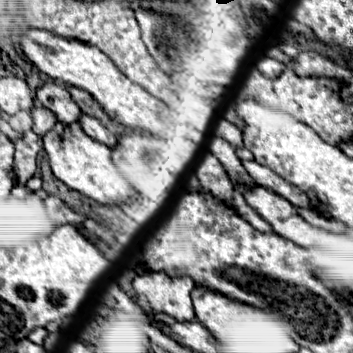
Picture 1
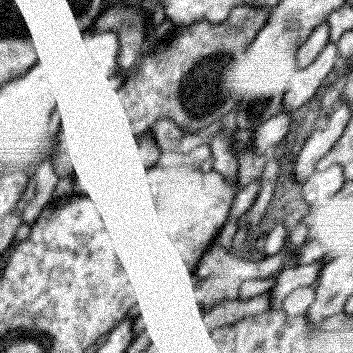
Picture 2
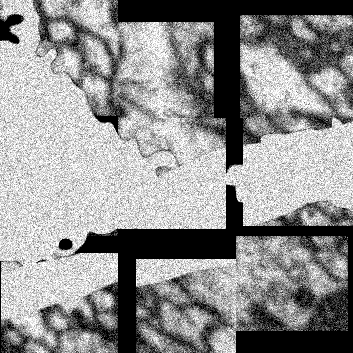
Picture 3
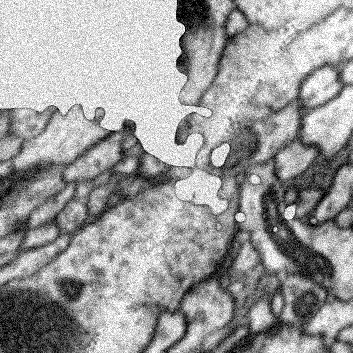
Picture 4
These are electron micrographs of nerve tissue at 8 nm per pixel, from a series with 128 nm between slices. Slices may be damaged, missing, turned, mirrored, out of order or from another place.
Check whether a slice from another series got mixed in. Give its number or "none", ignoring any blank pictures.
none

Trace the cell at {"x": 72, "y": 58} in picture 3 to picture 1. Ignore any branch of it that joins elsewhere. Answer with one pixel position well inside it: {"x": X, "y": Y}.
{"x": 85, "y": 166}

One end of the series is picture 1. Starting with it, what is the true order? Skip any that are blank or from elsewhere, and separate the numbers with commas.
1, 4, 3, 2

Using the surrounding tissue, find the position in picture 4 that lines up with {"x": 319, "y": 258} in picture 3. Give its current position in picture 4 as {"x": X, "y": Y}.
{"x": 58, "y": 260}

